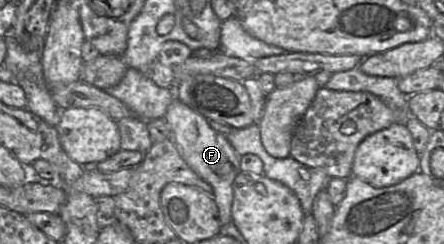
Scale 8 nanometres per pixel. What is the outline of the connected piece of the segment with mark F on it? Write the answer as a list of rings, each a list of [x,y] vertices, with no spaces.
[[[177,98],[170,103],[164,119],[170,128],[171,139],[180,156],[198,176],[212,187],[213,199],[219,210],[219,221],[223,227],[232,220],[233,182],[240,172],[240,156],[229,143],[226,135],[214,130],[204,116]]]

